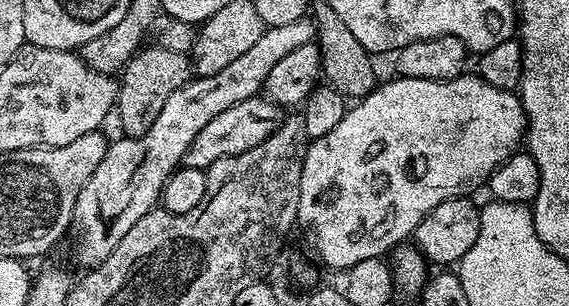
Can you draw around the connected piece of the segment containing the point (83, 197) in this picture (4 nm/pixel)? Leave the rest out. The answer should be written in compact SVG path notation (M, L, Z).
M312 19L285 23L283 27L267 27L262 39L258 39L250 51L234 59L234 63L228 64L223 71L218 71L218 75L196 77L174 91L142 136L113 140L102 162L78 193L72 212L72 233L80 237L76 257L84 267L103 263L110 251L118 247L122 235L126 235L142 215L157 206L166 179L181 166L190 143L194 143L194 135L198 135L214 115L226 111L226 107L234 107L234 103L257 96L278 59L290 55L290 51L298 47L313 44L315 40L316 23Z

